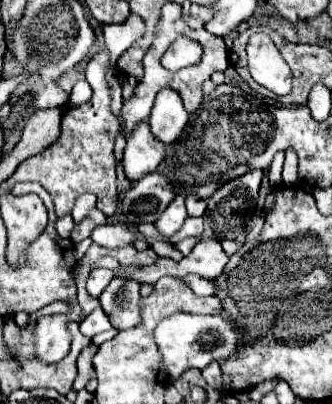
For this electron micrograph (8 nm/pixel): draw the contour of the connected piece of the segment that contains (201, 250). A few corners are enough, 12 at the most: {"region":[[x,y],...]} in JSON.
{"region":[[200,240],[180,262],[160,258],[152,268],[122,274],[154,284],[162,276],[198,274],[214,280],[228,256],[218,240]]}

